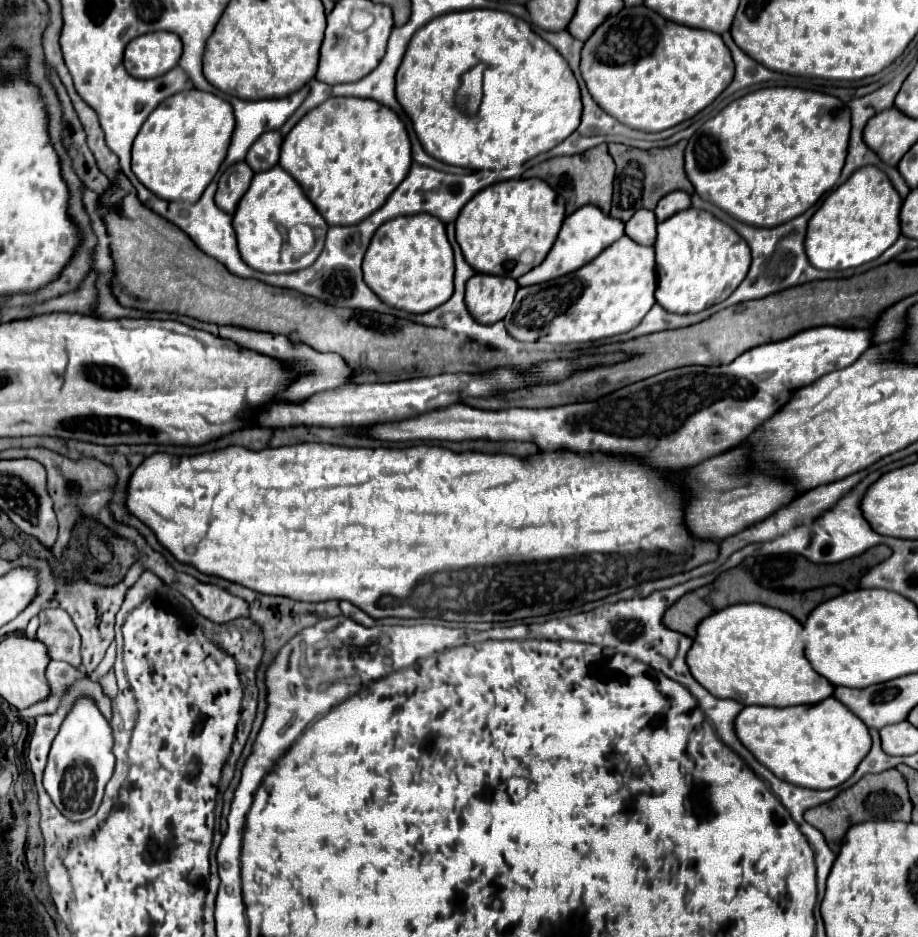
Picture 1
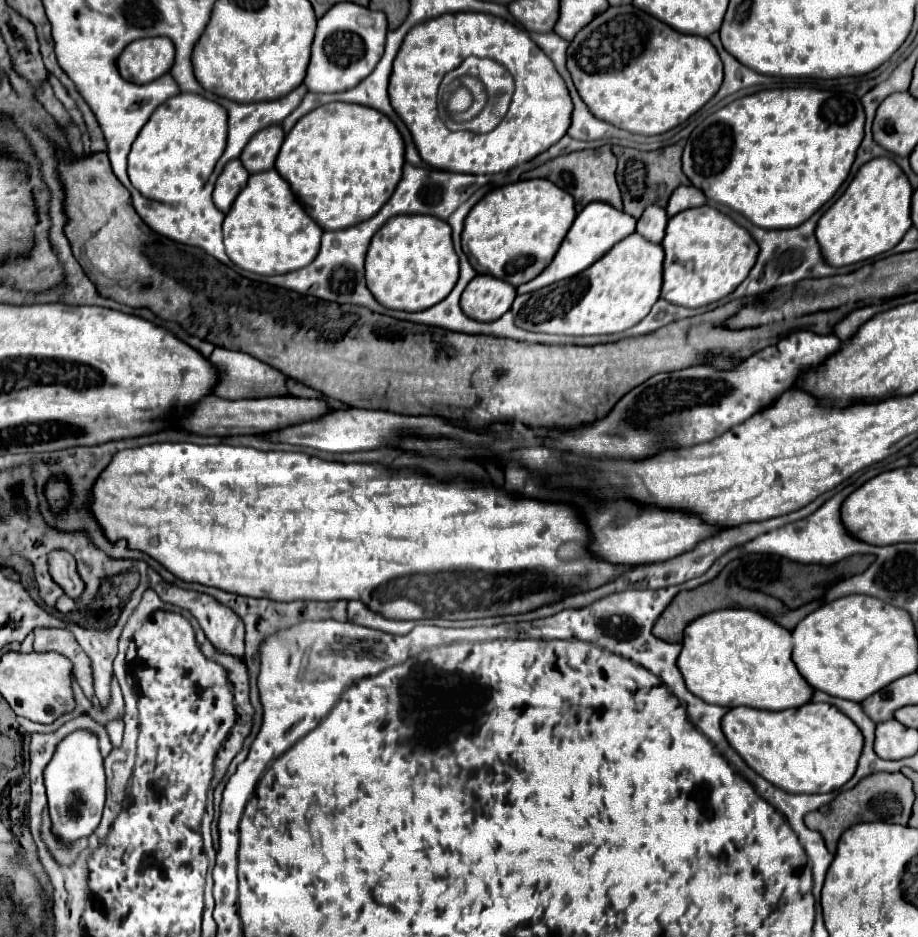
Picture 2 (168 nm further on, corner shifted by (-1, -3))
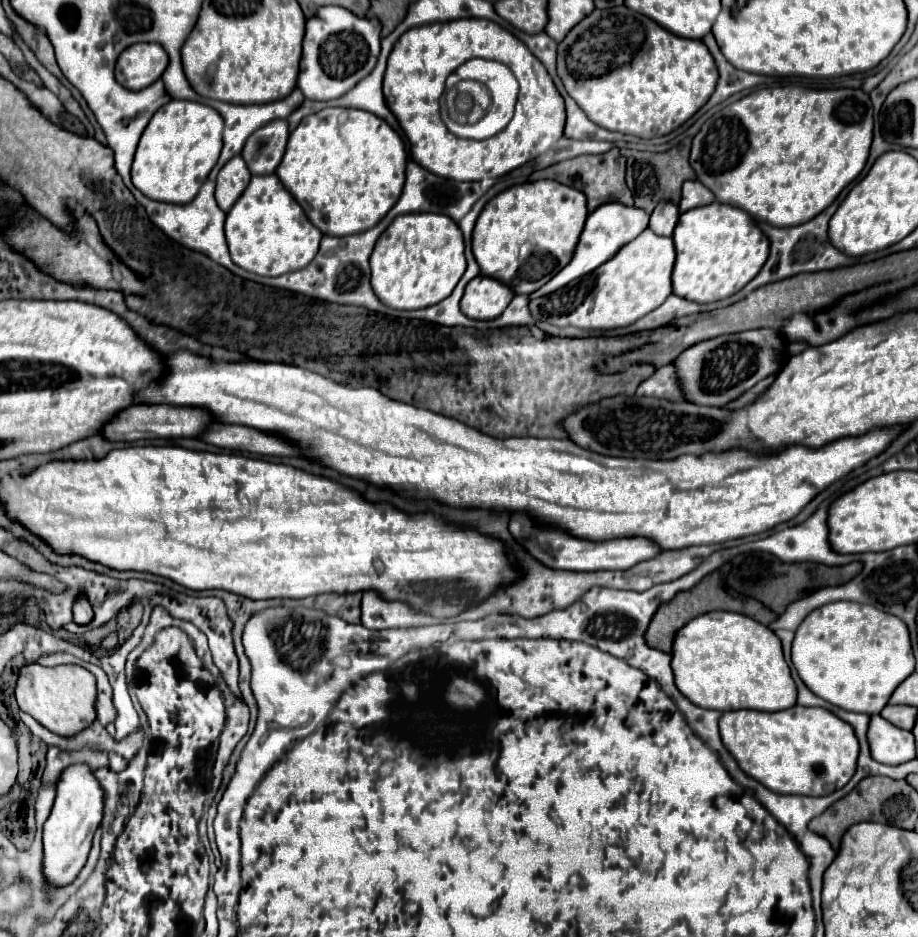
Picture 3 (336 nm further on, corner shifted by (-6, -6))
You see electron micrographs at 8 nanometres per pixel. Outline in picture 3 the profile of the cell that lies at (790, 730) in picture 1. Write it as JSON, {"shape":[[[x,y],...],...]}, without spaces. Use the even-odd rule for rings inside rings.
{"shape":[[[792,706],[782,712],[758,712],[758,710],[732,710],[724,712],[720,718],[720,736],[724,746],[736,758],[738,766],[762,782],[766,788],[778,794],[802,794],[802,796],[826,796],[840,790],[850,782],[856,772],[858,760],[858,738],[854,738],[854,728],[826,708],[806,708]]]}

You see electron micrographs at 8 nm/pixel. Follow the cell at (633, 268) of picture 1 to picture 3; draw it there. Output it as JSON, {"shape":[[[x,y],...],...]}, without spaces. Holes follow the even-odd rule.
{"shape":[[[646,228],[634,242],[626,244],[614,258],[610,258],[606,264],[598,266],[590,274],[572,280],[568,286],[552,292],[550,296],[542,296],[536,300],[530,300],[528,308],[534,316],[534,320],[544,320],[554,326],[576,326],[576,328],[596,328],[596,330],[610,330],[620,326],[630,326],[638,318],[646,316],[648,312],[656,310],[670,294],[672,294],[672,268],[674,268],[676,252],[672,238],[656,236],[650,228]]]}

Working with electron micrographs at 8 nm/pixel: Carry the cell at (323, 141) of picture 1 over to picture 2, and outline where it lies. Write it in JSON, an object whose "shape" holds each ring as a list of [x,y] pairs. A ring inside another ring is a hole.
{"shape":[[[327,103],[301,117],[287,133],[275,169],[323,231],[339,231],[367,221],[389,201],[401,179],[403,163],[403,139],[387,115],[355,103]]]}

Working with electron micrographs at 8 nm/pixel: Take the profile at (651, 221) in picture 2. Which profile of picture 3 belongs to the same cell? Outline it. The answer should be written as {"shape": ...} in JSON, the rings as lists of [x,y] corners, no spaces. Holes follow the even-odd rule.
{"shape":[[[660,202],[650,216],[650,226],[648,228],[658,236],[672,236],[674,226],[678,222],[678,216],[680,216],[680,212],[678,212],[676,204]]]}

